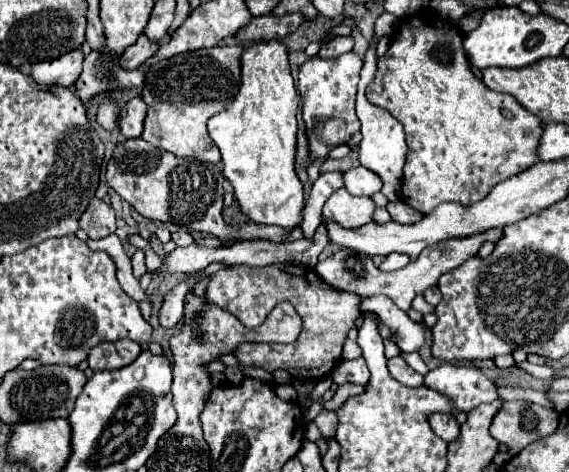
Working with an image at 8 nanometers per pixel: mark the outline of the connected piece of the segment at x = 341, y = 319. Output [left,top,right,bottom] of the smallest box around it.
[206,263,360,379]

